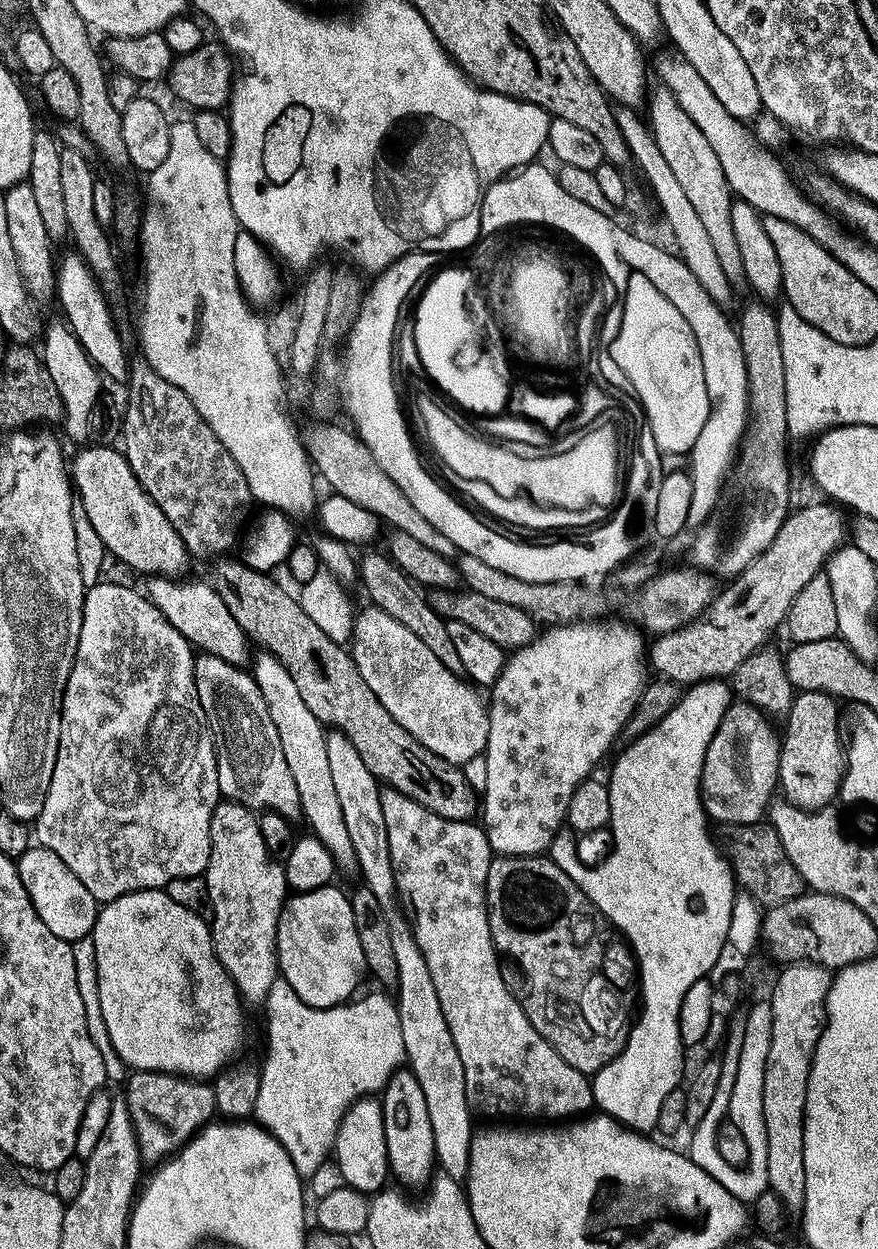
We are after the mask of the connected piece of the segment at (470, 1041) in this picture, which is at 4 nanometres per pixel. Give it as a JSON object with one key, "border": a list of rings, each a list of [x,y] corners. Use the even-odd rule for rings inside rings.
{"border":[[[387,786],[381,787],[380,802],[382,818],[386,820],[398,904],[410,925],[416,949],[426,960],[430,978],[434,980],[442,1014],[446,1014],[446,1026],[450,1026],[450,1038],[454,1038],[454,1046],[458,1046],[468,1107],[477,1117],[517,1116],[520,1122],[564,1122],[587,1113],[587,1108],[591,1109],[594,1104],[591,1079],[574,1070],[574,1066],[562,1059],[554,1046],[534,1030],[523,1003],[512,997],[500,973],[501,957],[490,934],[486,899],[486,878],[494,853],[484,837],[483,827],[472,820],[442,818]]]}

